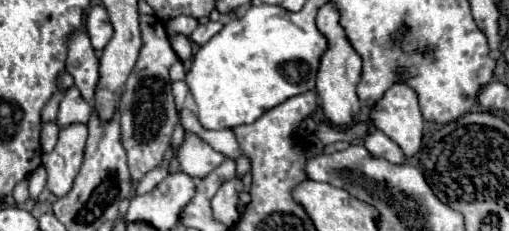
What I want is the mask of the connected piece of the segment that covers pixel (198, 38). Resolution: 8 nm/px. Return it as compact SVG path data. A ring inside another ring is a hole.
M209 21L206 24L201 24L201 26L197 26L197 28L193 30L191 40L193 40L195 44L205 44L205 42L209 42L221 28L223 28L221 22Z

